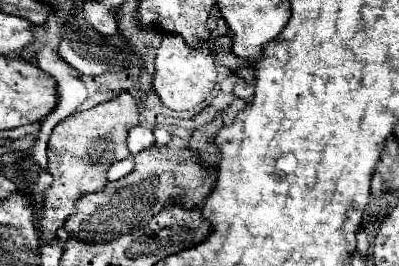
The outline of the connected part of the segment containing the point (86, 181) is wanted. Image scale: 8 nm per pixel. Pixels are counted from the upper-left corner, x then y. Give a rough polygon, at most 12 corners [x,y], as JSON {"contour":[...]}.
{"contour":[[116,98],[58,122],[48,142],[48,240],[130,156],[138,102]]}

